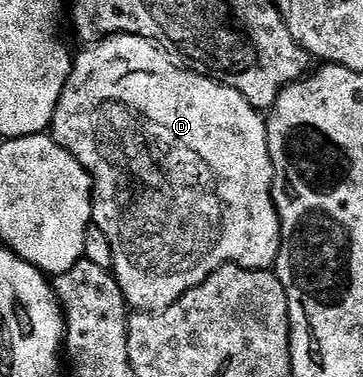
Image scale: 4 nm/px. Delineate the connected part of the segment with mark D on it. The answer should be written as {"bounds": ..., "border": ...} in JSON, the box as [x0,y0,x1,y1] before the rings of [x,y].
{"bounds":[49,35,282,313],"border":[[[108,35],[104,39],[99,39],[87,51],[77,52],[76,58],[73,60],[70,76],[68,81],[62,87],[60,93],[60,101],[54,110],[54,119],[50,123],[49,130],[52,137],[64,149],[68,149],[72,153],[72,157],[76,157],[76,161],[80,161],[80,165],[84,165],[84,169],[90,175],[90,182],[94,192],[94,217],[93,226],[100,229],[100,233],[104,233],[104,237],[108,237],[108,245],[112,247],[112,261],[114,262],[112,274],[115,281],[120,285],[122,295],[126,298],[127,308],[133,309],[135,312],[153,311],[155,313],[168,309],[177,299],[184,297],[184,293],[188,293],[196,285],[200,285],[207,279],[216,269],[220,269],[229,263],[235,263],[238,267],[244,269],[252,269],[253,271],[268,271],[273,268],[278,250],[280,249],[280,241],[282,240],[282,230],[278,221],[278,214],[274,209],[274,199],[270,196],[270,186],[274,182],[274,170],[272,169],[272,161],[268,153],[268,139],[266,137],[266,120],[263,112],[257,111],[252,105],[248,105],[248,101],[244,101],[244,97],[240,93],[236,93],[236,89],[225,87],[223,83],[218,83],[215,79],[210,79],[206,75],[197,75],[195,71],[187,71],[185,67],[173,62],[169,55],[158,46],[157,43],[145,39],[144,37],[136,37],[135,35]]]}

